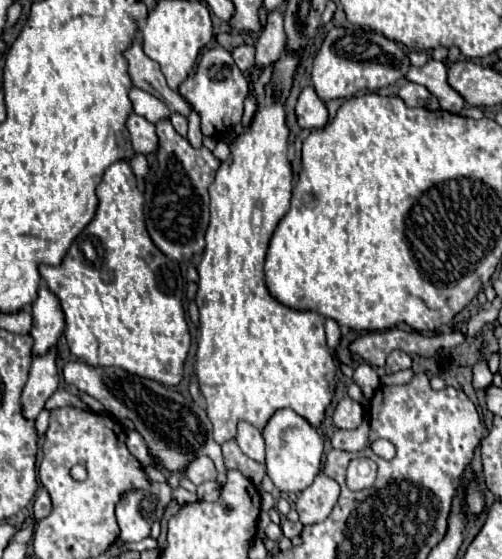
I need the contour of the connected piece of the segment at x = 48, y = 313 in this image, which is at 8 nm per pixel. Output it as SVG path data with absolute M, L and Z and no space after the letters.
M41 282L39 286L39 296L31 306L31 314L33 314L31 336L35 340L33 356L43 356L57 344L59 336L65 330L65 320L59 300L55 294L47 290L45 282Z

